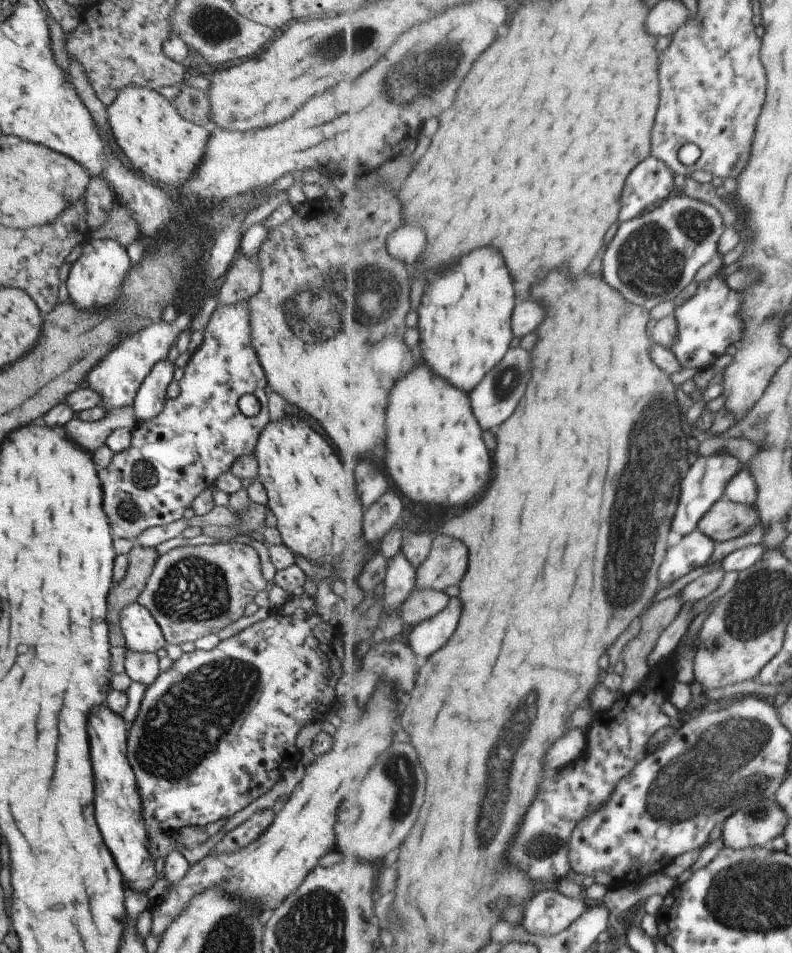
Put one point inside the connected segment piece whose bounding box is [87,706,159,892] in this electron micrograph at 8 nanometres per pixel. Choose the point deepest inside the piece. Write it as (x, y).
(117, 806)

